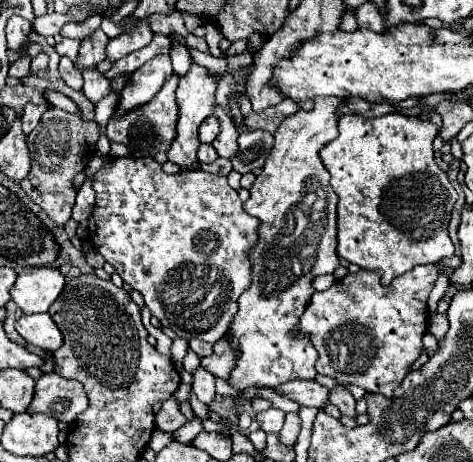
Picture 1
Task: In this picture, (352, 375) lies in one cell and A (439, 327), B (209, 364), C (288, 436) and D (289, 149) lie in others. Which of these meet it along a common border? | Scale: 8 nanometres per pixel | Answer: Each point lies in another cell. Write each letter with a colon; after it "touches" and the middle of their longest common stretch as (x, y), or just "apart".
A: touches (427, 323)
B: apart
C: apart
D: touches (308, 335)

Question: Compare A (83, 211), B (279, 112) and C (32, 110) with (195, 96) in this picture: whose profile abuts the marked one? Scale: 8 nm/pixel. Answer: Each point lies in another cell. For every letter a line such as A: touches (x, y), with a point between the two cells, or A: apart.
A: apart
B: apart
C: apart

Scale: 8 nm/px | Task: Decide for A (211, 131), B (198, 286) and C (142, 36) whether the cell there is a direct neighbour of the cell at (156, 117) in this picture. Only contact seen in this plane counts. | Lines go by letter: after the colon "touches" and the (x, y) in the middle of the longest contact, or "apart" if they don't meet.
A: apart
B: touches (142, 156)
C: apart

